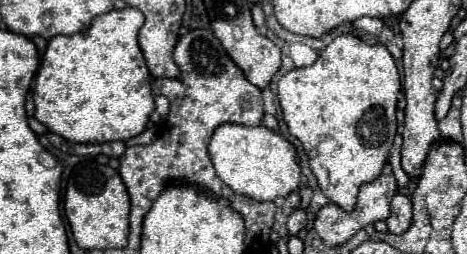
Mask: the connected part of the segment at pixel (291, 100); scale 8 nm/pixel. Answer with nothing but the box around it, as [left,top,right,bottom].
[279,33,401,211]

